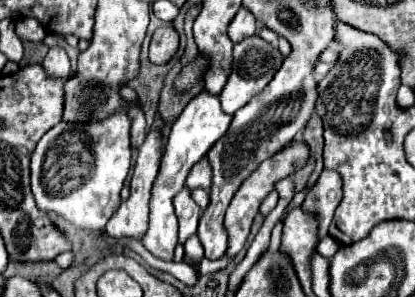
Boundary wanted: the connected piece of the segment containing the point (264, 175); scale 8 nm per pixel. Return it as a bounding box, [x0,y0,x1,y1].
[198,141,310,275]

